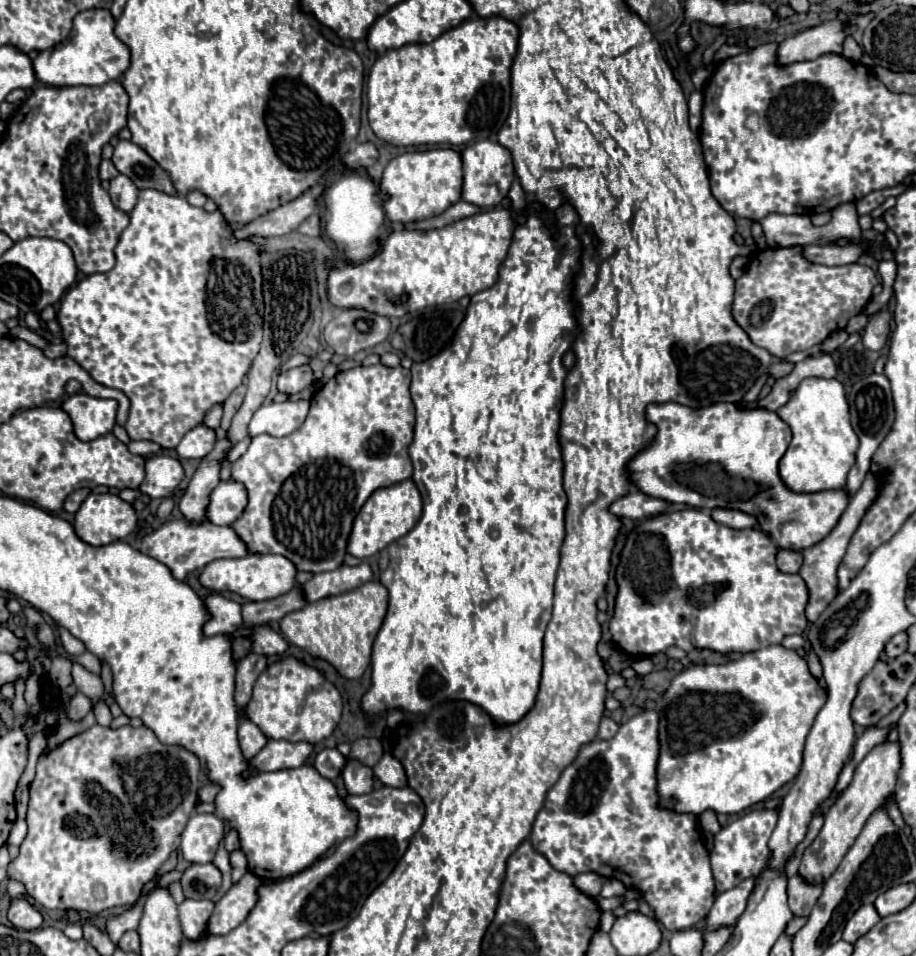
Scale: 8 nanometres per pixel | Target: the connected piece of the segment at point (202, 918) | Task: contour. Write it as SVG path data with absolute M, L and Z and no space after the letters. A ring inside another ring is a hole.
M183 900L179 904L179 920L185 938L189 940L199 940L205 930L207 930L207 920L213 912L213 902L211 900Z

